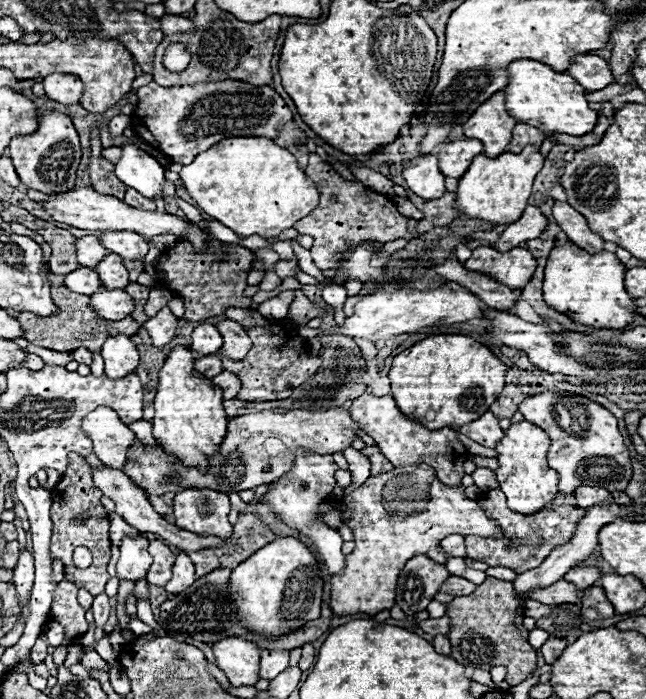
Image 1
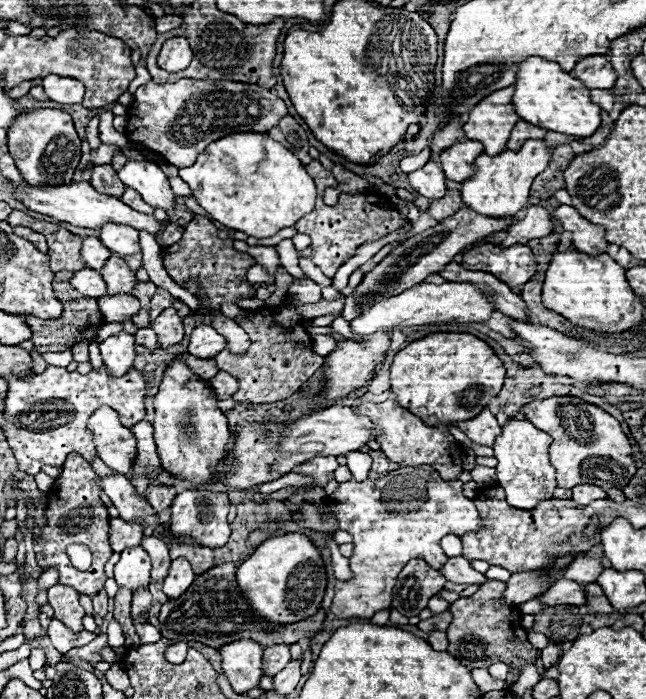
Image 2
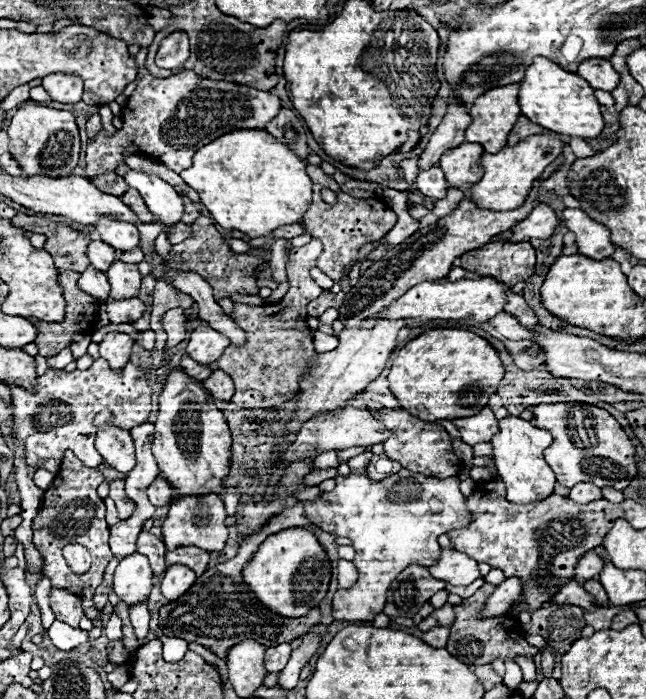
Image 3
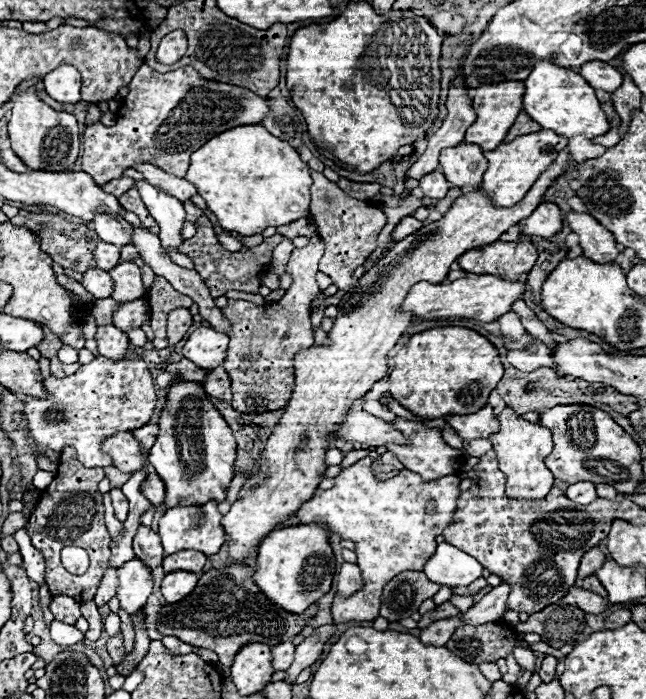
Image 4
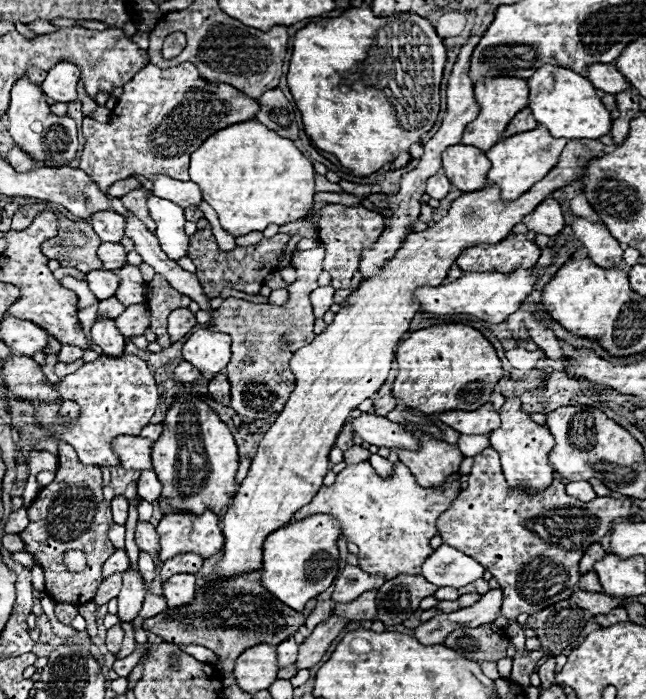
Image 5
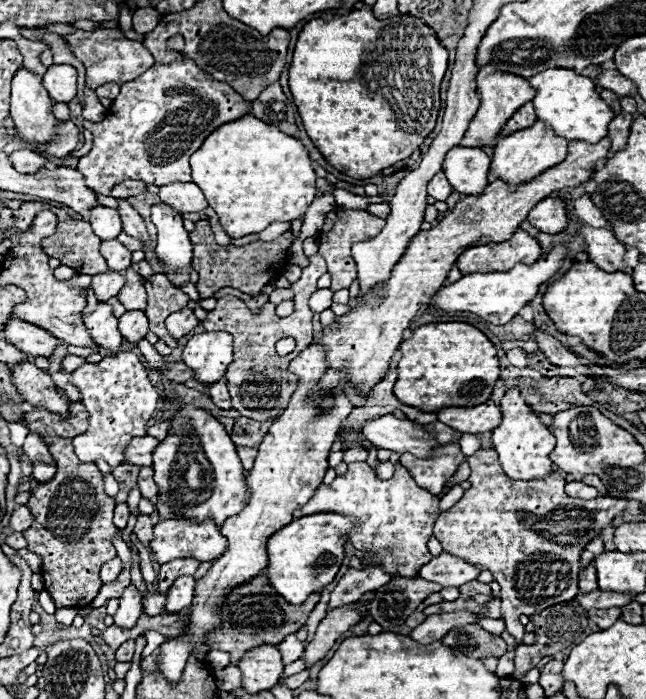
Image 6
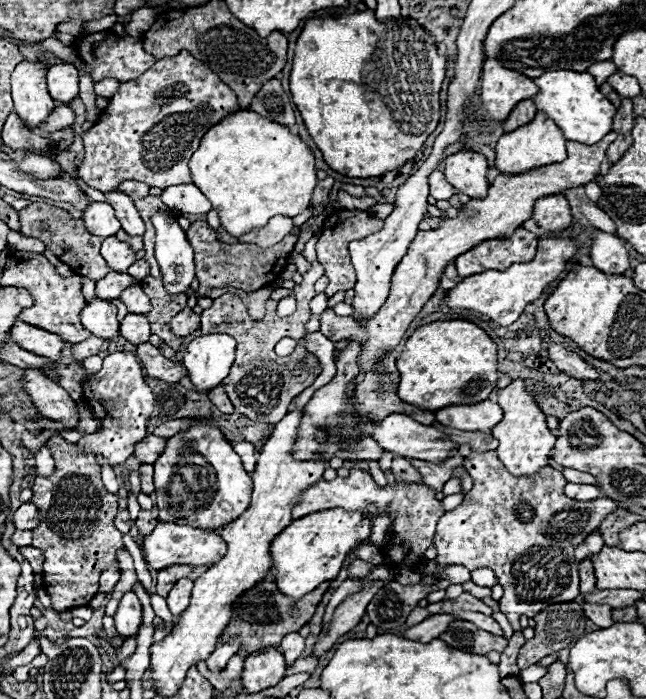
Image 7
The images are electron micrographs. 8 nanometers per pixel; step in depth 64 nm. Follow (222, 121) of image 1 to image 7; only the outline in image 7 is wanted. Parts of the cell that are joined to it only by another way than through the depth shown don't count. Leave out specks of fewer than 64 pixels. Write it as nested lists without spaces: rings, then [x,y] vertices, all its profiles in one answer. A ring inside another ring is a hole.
[[[182,50],[178,56],[156,60],[140,78],[122,82],[98,122],[82,134],[84,160],[78,176],[106,194],[124,180],[146,182],[150,188],[190,184],[188,160],[210,126],[240,108],[238,96],[208,66]]]

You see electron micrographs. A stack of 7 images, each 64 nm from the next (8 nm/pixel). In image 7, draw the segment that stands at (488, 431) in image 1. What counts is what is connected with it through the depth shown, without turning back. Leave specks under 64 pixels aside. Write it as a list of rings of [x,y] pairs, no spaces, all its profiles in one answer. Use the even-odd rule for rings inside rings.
[[[490,400],[472,406],[446,406],[434,414],[436,422],[464,432],[490,432],[502,420],[502,408]]]

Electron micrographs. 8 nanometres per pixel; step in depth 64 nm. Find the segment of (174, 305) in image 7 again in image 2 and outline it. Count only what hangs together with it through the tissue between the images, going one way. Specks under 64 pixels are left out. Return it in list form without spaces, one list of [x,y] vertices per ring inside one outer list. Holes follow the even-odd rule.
[[[156,288],[156,294],[154,294],[154,296],[152,296],[152,300],[150,300],[150,320],[154,320],[162,310],[170,308],[174,300],[176,300],[176,298],[174,298],[174,296],[170,296],[166,290]]]

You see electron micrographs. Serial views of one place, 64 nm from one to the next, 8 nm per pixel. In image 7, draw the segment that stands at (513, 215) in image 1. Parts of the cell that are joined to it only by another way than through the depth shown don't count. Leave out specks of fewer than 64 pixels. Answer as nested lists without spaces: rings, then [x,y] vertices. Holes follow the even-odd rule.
[[[538,112],[530,124],[520,126],[518,130],[512,130],[498,140],[494,164],[496,164],[500,174],[512,174],[512,176],[526,174],[534,168],[562,162],[566,158],[566,146],[564,144],[566,144],[566,138],[562,136],[562,130],[550,118],[546,118],[542,112]]]

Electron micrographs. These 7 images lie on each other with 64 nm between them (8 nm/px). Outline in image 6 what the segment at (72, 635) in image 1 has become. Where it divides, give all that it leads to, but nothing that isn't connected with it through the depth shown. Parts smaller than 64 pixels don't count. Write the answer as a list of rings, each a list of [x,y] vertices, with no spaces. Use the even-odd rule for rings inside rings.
[[[66,606],[66,608],[56,608],[56,620],[62,624],[62,626],[72,626],[72,620],[74,620],[74,616],[78,614],[78,610],[76,608],[70,608],[70,606]]]

